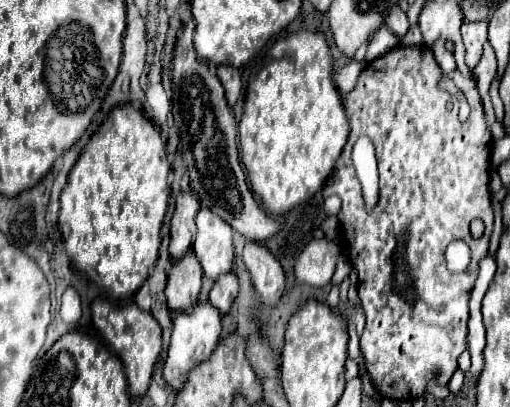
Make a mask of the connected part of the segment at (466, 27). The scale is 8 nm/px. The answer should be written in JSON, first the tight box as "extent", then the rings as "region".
{"extent":[461,22,487,66],"region":[[[487,22],[463,24],[461,36],[463,36],[463,44],[467,48],[467,56],[465,56],[467,66],[477,66],[477,62],[481,58],[483,44],[487,42]]]}

